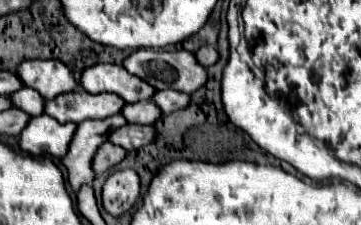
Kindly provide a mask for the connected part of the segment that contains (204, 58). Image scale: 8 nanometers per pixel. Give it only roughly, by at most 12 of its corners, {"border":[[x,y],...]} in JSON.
{"border":[[213,45],[195,51],[199,65],[209,67],[217,61]]}

